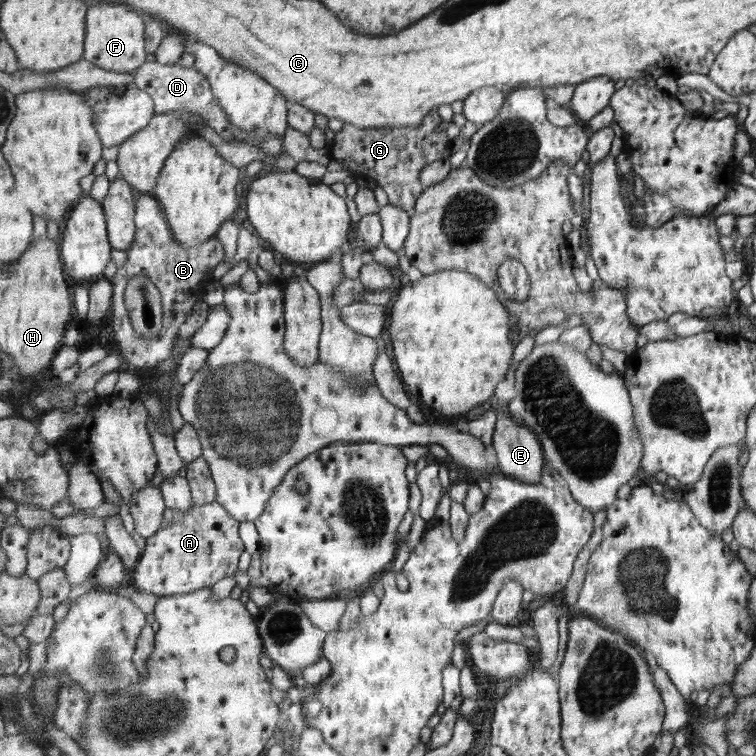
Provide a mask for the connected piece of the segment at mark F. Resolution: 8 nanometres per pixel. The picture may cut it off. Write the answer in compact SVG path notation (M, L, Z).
M101 2L89 10L84 58L108 71L133 73L147 62L146 24L148 18L128 4Z

